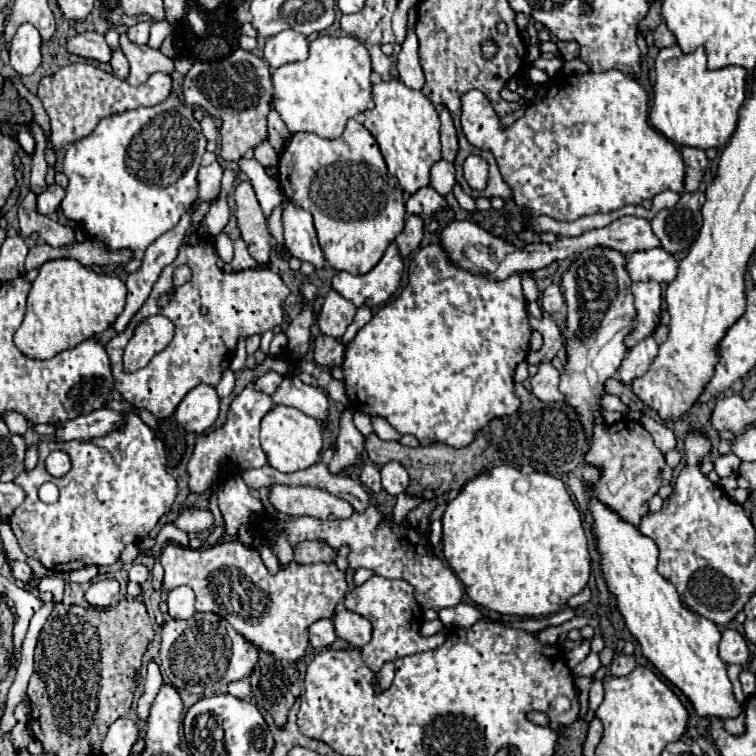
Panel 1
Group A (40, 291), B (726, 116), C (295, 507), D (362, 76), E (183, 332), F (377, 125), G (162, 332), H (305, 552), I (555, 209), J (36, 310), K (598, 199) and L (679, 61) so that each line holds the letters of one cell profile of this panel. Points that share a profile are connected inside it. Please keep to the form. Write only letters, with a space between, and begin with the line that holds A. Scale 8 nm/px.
A J
B L
C
D
E
F
G
H
I K

